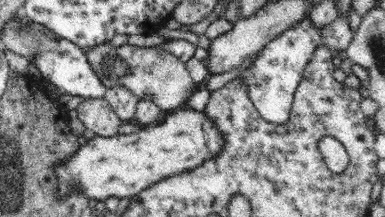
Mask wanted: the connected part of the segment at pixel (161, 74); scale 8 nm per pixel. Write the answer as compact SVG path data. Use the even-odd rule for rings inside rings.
M108 42L108 44L88 48L84 52L88 54L88 62L90 62L94 74L102 80L102 84L106 88L124 86L138 100L154 102L158 108L162 108L164 114L184 108L188 104L188 100L196 94L198 86L192 82L192 76L190 76L186 64L180 62L170 52L164 52L160 48L138 48L138 46L130 46L130 44L114 48Z

